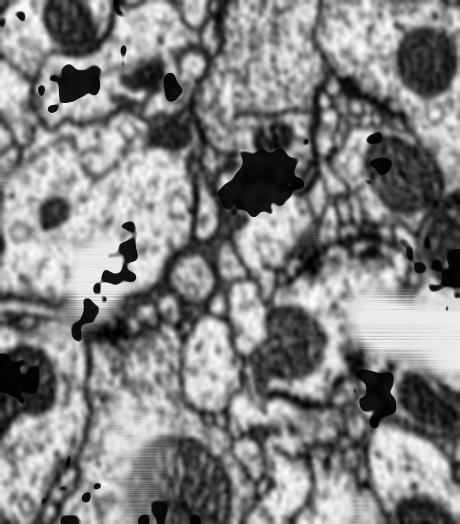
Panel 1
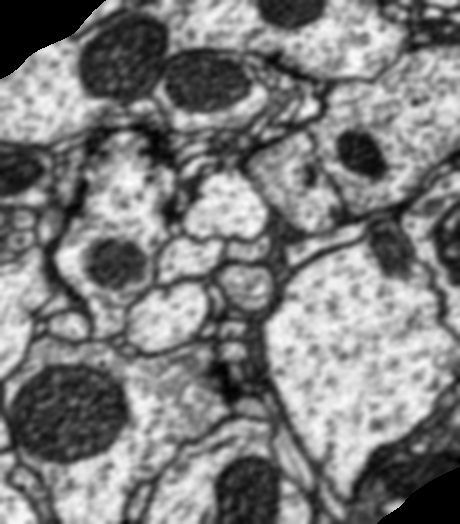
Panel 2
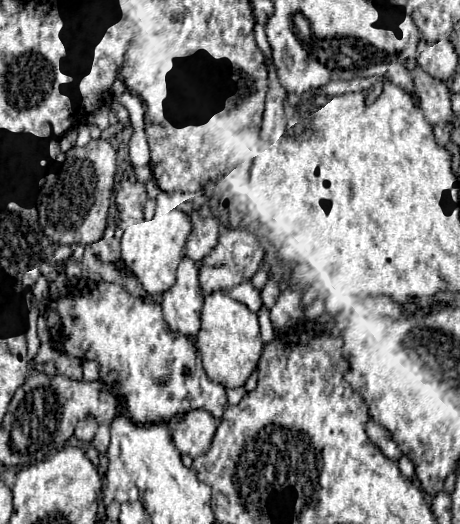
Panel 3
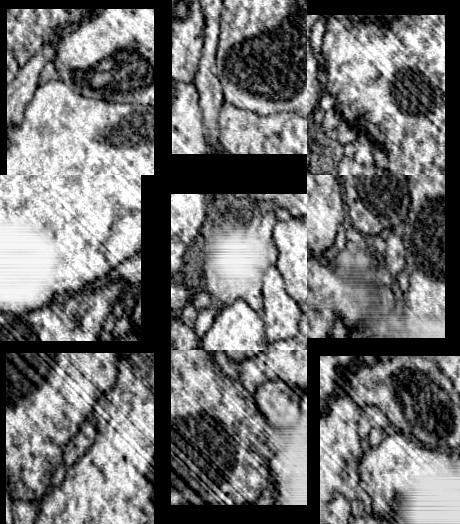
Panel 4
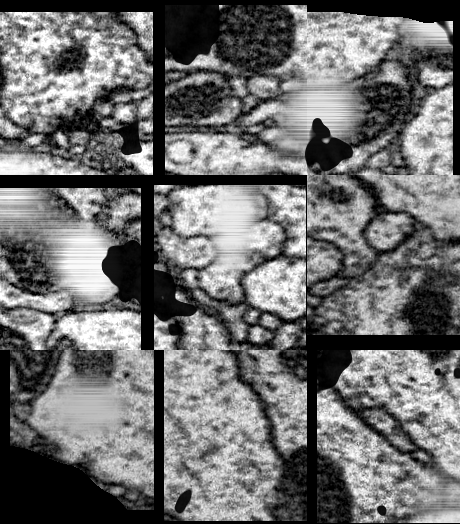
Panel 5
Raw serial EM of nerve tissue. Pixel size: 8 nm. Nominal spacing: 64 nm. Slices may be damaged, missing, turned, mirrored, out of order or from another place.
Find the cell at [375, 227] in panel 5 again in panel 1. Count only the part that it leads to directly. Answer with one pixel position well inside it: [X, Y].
[248, 449]

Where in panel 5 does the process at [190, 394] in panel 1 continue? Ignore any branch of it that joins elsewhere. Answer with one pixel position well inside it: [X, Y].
[291, 287]

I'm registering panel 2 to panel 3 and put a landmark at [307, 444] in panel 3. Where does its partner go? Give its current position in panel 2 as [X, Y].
[109, 427]

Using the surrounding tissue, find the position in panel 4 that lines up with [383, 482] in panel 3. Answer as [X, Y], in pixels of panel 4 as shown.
[80, 495]

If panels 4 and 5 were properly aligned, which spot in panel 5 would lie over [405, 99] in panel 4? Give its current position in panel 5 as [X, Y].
[73, 66]

